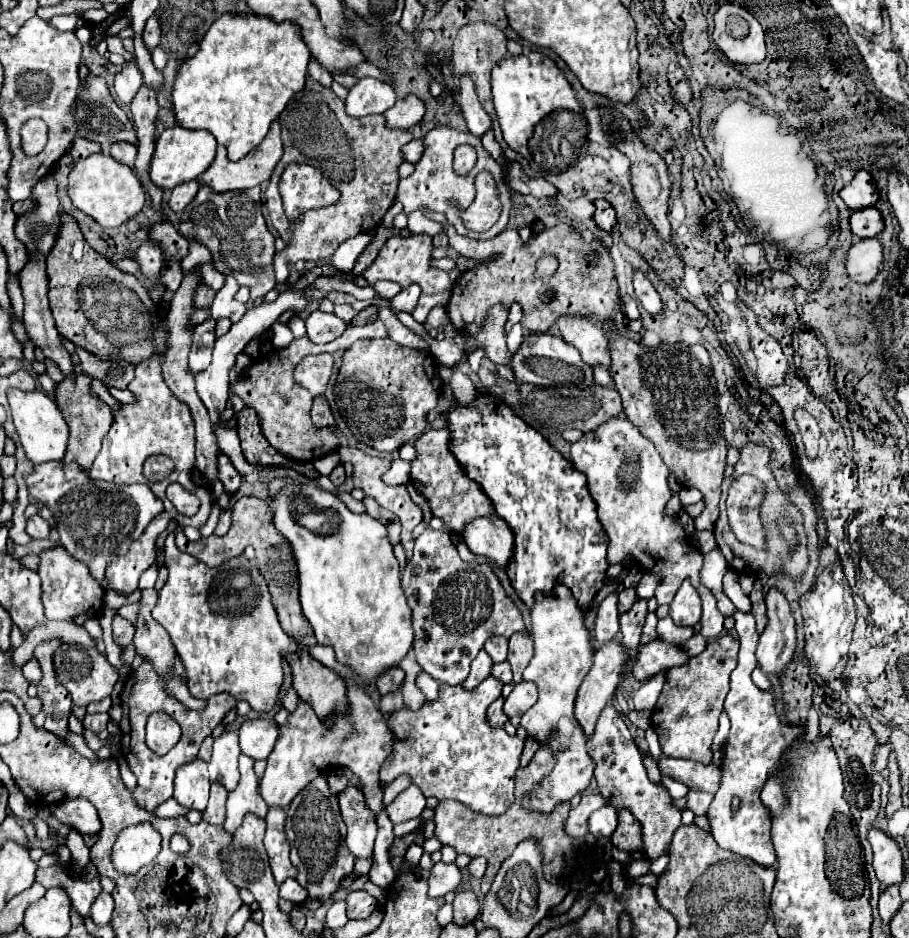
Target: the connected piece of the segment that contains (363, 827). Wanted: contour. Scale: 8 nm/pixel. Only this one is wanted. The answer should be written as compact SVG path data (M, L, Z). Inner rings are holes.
M348 784L346 790L338 794L341 817L346 822L346 846L356 858L372 858L374 838L376 838L376 814L364 804L364 794Z

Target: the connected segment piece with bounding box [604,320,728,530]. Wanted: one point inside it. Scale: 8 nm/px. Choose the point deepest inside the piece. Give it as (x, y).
(662, 389)

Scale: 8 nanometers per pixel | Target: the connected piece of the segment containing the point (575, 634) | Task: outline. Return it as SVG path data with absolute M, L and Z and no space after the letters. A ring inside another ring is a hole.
M562 584L556 586L552 596L534 604L530 632L534 638L534 658L524 670L524 680L534 682L540 696L538 702L522 716L522 728L526 728L528 736L538 740L540 746L552 748L556 766L546 780L534 787L534 794L524 800L524 806L550 812L558 802L572 800L578 792L584 792L594 776L596 762L588 754L588 738L574 716L574 700L584 676L594 664L596 650L590 630L584 624L584 614Z

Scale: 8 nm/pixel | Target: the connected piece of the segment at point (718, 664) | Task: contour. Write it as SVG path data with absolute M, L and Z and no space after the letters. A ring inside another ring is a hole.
M724 634L712 640L706 650L688 660L688 664L670 668L666 674L666 684L652 712L652 724L660 734L660 746L664 756L694 760L702 764L712 762L712 738L718 730L718 718L722 714L722 704L728 694L730 672L736 668L738 640Z

